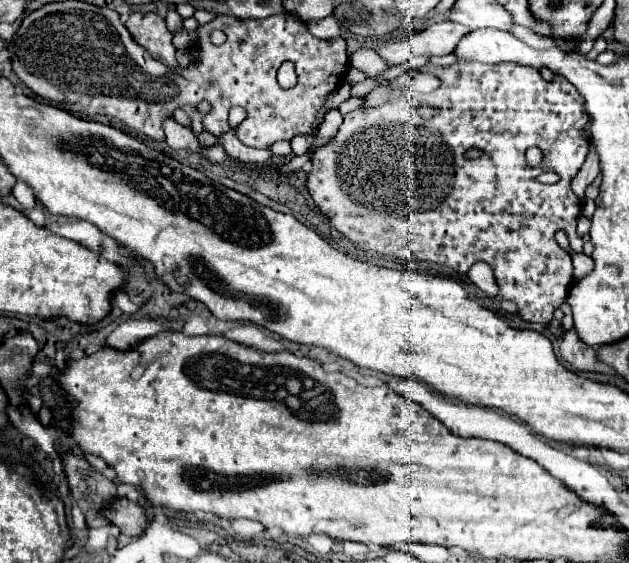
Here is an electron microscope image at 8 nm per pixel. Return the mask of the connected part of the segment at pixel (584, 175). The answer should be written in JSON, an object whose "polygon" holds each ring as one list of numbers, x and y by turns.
{"polygon":[[591,143,589,153,587,153,587,159,585,159,581,171,579,171,579,173,575,175,575,179,571,181,573,191,575,191,577,195,585,197,585,189,595,181,595,177,597,177,599,173,601,173,601,169,599,169,599,155,597,155,593,143]]}

